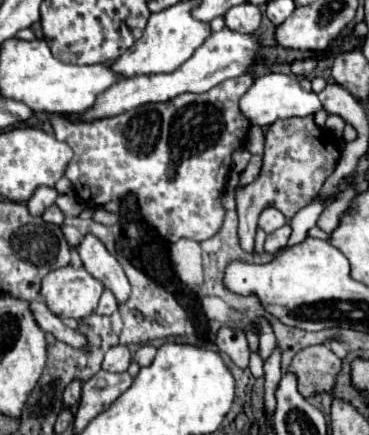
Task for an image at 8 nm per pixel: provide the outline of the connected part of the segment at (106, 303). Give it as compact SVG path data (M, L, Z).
M104 292L102 294L102 298L100 298L100 304L98 304L98 308L96 308L96 312L98 314L104 314L104 316L110 316L112 312L116 312L118 310L118 302L116 302L116 298L114 298L114 294L112 292Z

